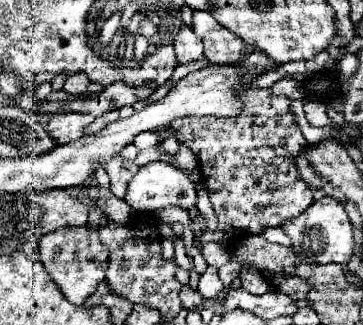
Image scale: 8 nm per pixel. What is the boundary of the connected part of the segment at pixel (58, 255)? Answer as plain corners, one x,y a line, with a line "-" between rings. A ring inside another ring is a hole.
67,228
57,230
53,234
45,234
41,238
41,262
47,268
51,280
59,286
61,294
71,300
71,304
83,306
85,300
97,290
97,286
105,280
107,270
107,248
99,242
97,228

